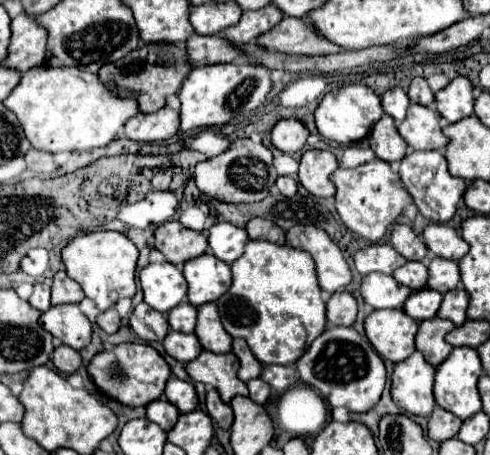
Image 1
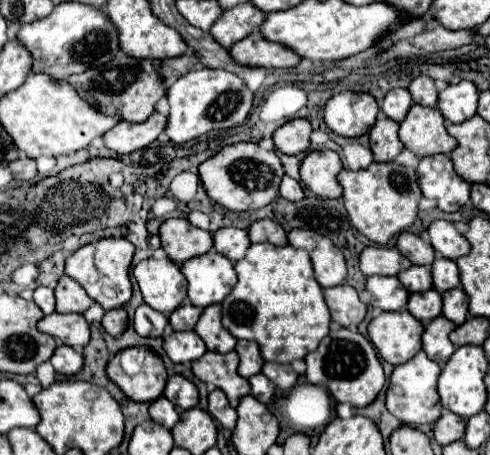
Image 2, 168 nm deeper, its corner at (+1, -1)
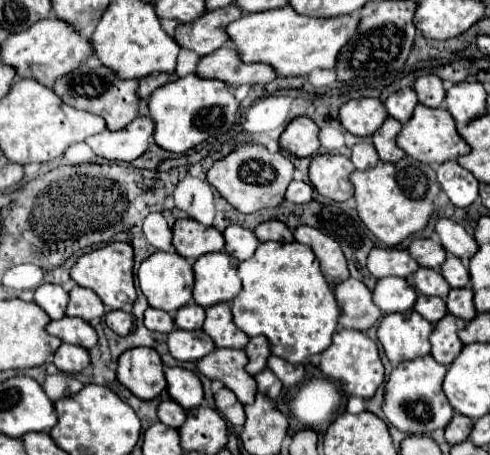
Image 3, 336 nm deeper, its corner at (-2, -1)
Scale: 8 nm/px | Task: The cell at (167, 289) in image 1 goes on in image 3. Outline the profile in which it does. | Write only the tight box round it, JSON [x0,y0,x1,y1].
[139,252,193,314]

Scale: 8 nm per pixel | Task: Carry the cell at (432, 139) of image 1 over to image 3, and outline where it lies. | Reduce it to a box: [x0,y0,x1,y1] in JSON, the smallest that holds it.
[397,104,469,164]

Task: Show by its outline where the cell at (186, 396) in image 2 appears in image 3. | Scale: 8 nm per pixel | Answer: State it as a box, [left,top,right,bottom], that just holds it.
[165,366,203,410]

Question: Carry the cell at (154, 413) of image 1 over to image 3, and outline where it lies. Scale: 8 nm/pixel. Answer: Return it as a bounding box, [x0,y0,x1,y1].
[159,396,185,428]

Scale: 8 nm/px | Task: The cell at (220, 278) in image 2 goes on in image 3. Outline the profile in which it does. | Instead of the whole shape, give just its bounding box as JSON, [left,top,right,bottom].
[193,252,241,308]

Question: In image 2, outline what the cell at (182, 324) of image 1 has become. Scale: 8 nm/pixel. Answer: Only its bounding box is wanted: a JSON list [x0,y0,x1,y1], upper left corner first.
[170,302,200,332]

